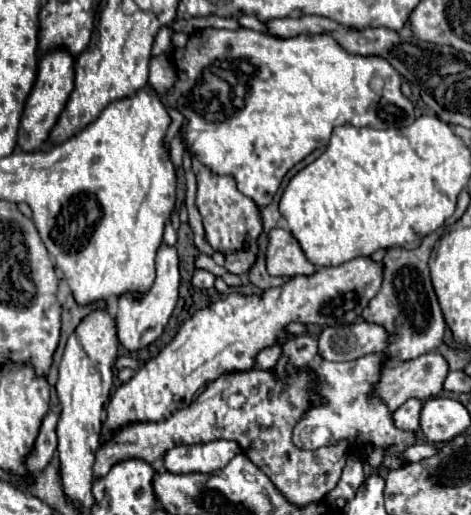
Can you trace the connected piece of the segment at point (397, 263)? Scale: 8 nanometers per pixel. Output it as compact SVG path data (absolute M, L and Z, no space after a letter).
M436 229L430 235L422 237L420 247L416 249L404 249L404 247L392 247L388 249L384 257L384 281L378 291L378 295L368 303L368 307L362 311L362 317L370 323L380 323L382 327L388 327L390 333L396 333L396 341L392 341L384 353L392 359L414 359L422 353L434 351L444 337L444 315L438 305L436 293L430 283L428 273L428 255L434 247L434 243L440 239L444 229Z

